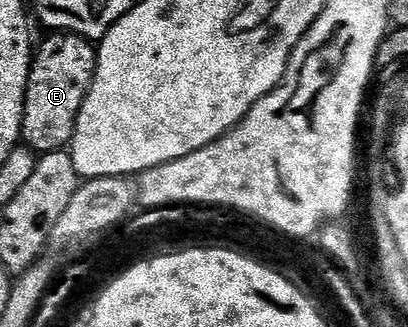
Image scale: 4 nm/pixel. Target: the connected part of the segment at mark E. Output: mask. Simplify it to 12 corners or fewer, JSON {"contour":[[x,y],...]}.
{"contour":[[53,32],[29,68],[21,142],[72,143],[97,75],[90,39]]}

